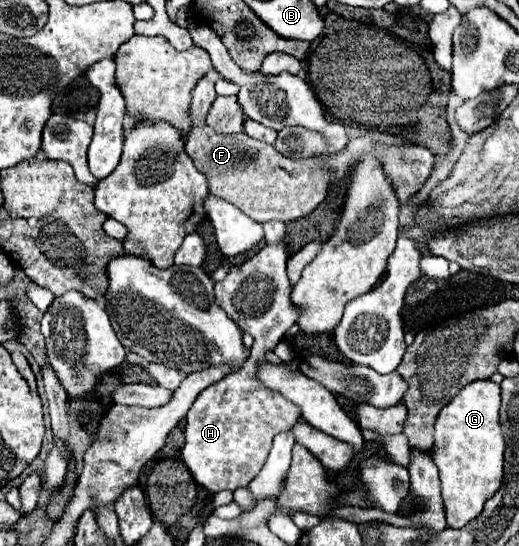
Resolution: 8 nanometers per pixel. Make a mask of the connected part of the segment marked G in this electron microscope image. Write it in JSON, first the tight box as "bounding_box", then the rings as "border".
{"bounding_box":[433,379,503,529],"border":[[[485,379],[465,385],[437,415],[433,461],[441,477],[447,527],[461,529],[481,515],[483,503],[497,491],[503,479],[503,431],[499,425],[499,385]]]}

